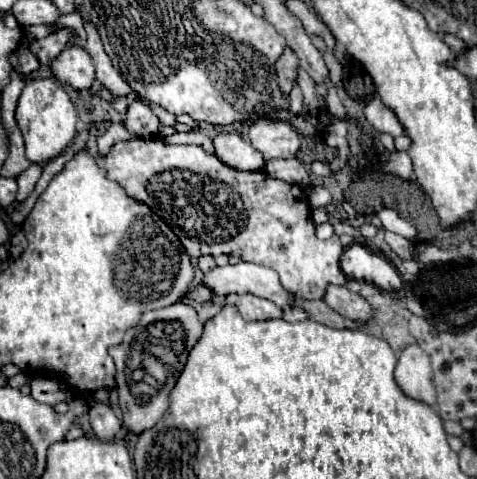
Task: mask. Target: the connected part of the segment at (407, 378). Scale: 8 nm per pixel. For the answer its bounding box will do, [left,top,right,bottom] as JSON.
[395,343,437,407]

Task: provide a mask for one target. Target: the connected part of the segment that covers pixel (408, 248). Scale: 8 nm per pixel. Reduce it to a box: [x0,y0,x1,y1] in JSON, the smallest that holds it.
[385,231,414,259]

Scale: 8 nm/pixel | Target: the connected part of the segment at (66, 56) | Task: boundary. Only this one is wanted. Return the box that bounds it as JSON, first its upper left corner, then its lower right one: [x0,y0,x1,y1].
[51,45,95,89]

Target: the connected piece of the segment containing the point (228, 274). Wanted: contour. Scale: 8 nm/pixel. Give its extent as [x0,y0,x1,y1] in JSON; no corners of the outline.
[203,263,297,309]

